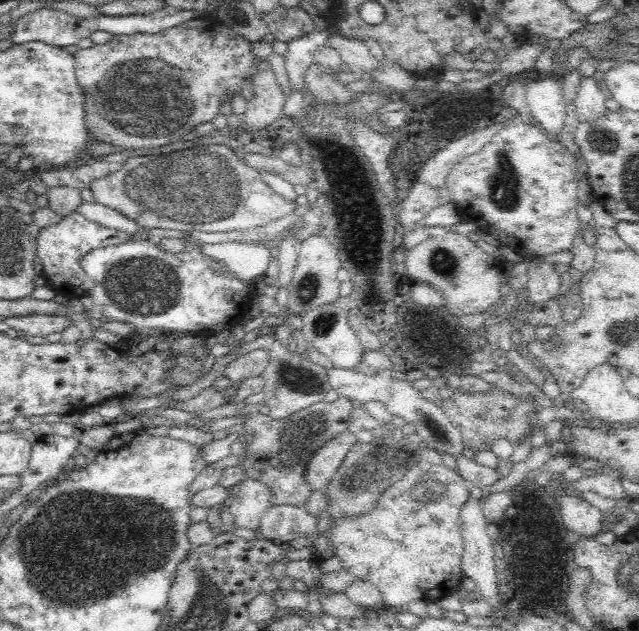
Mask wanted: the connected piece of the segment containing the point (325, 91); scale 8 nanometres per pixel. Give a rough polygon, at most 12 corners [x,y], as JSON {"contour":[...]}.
{"contour":[[318,62],[307,66],[304,81],[325,104],[349,104],[353,91],[335,81]]}

